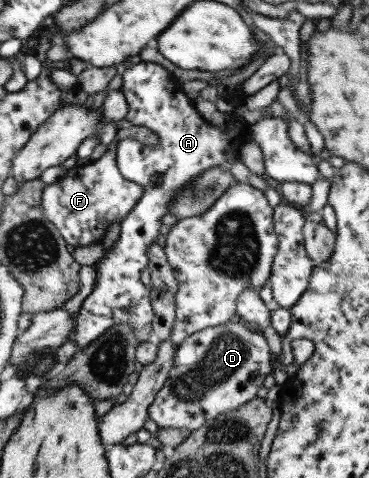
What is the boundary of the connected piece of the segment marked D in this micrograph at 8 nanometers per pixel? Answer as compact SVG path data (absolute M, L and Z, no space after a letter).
M229 320L224 324L192 333L175 346L171 370L168 370L169 374L163 382L163 387L156 393L155 399L146 410L149 420L153 420L159 429L185 428L193 431L206 420L254 400L257 392L262 388L265 376L272 368L269 354L270 350L265 338L258 332L247 330L239 322Z

